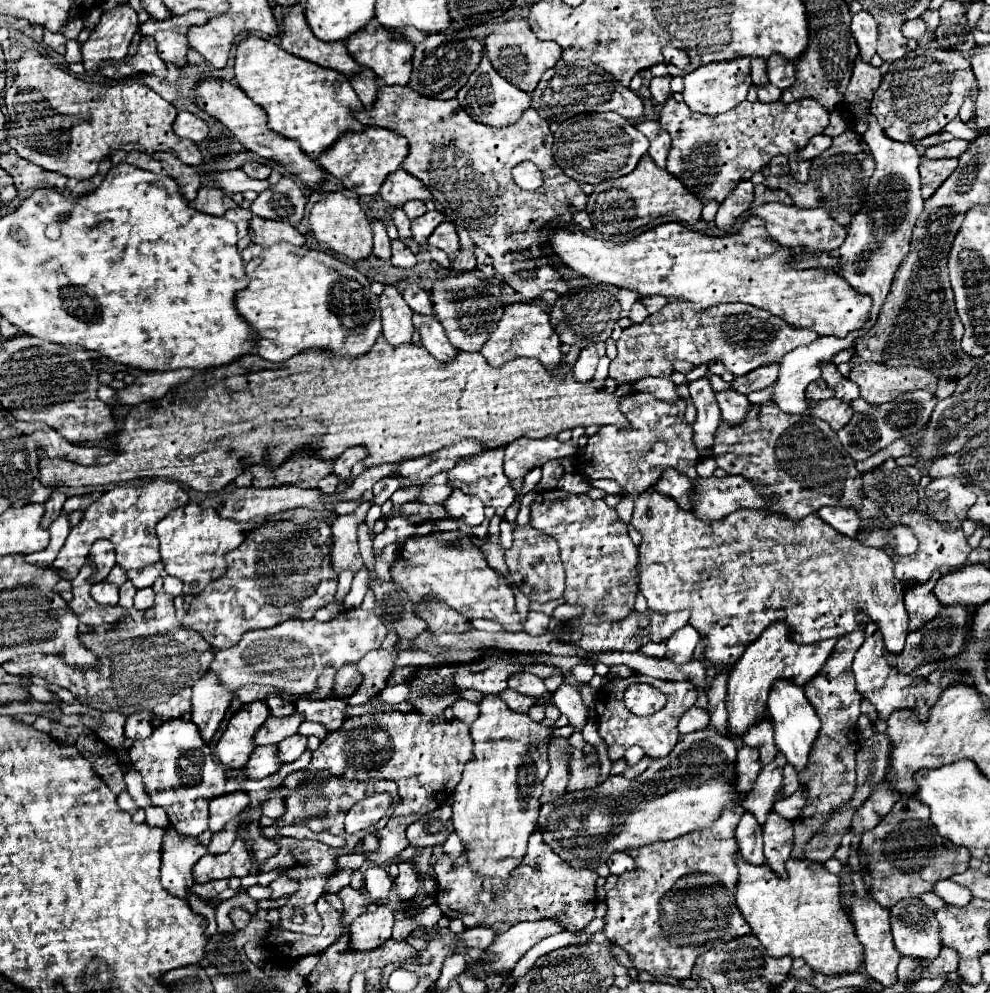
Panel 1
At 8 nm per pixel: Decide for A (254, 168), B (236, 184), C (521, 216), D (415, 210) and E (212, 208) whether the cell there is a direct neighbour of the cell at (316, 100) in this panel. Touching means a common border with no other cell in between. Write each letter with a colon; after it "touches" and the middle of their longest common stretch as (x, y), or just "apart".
A: apart
B: apart
C: touches (358, 119)
D: apart
E: apart

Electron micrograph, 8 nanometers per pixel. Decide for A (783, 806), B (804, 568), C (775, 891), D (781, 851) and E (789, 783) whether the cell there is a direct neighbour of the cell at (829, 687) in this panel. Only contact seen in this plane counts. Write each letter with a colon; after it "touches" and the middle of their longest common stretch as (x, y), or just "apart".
A: touches (805, 803)
B: touches (849, 633)
C: touches (797, 858)
D: touches (793, 838)
E: touches (798, 779)

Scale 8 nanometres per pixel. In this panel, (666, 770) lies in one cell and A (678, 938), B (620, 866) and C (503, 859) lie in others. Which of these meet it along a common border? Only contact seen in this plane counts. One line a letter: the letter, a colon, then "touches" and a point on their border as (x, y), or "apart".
A: touches (685, 833)
B: touches (613, 853)
C: touches (537, 816)

